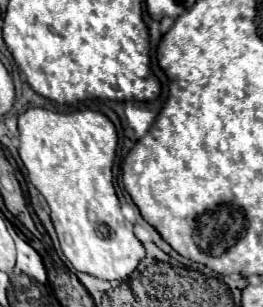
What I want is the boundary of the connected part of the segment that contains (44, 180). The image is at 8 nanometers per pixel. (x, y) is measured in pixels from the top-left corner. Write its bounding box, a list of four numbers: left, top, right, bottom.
[18,108,146,280]

